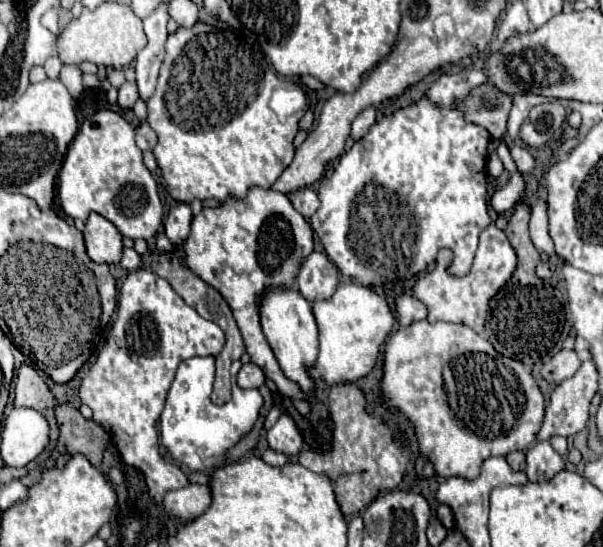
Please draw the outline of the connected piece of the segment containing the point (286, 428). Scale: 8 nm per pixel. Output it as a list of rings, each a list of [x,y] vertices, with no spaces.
[[[286,414],[268,430],[268,444],[274,452],[282,452],[288,458],[294,458],[302,448],[302,436],[294,424],[294,420]]]

